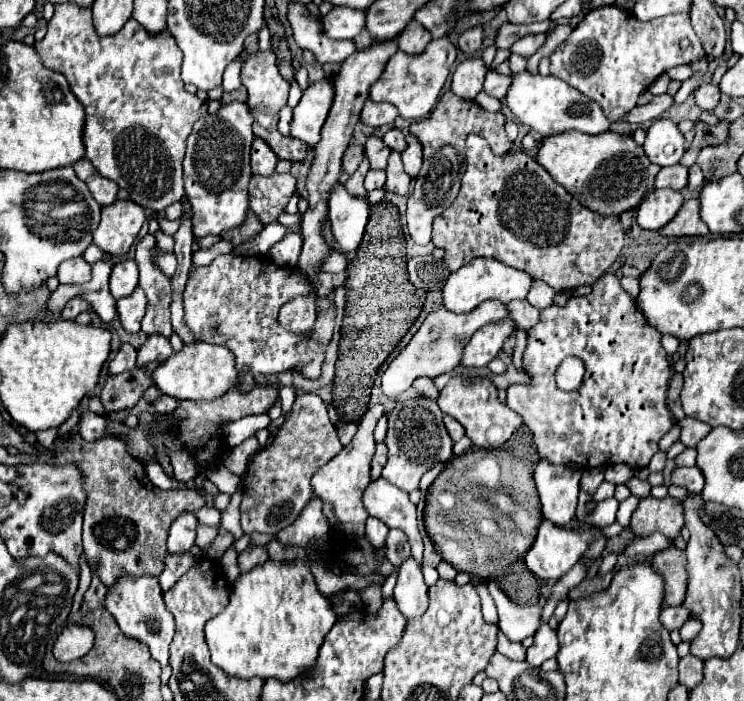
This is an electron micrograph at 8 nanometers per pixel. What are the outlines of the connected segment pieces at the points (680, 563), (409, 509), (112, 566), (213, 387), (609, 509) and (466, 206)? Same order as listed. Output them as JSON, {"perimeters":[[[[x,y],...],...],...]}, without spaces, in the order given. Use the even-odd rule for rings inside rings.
{"perimeters":[[[[675,545],[653,555],[653,567],[665,579],[665,607],[677,607],[687,593],[687,557]]],[[[381,477],[369,483],[363,495],[363,503],[371,517],[381,519],[387,527],[401,529],[409,539],[411,555],[423,563],[423,541],[417,529],[417,513],[409,493],[403,493],[399,487],[387,483]]],[[[79,435],[69,437],[59,443],[57,461],[77,461],[87,489],[87,507],[83,521],[83,549],[87,561],[93,563],[99,559],[97,575],[111,587],[121,573],[139,577],[139,575],[161,575],[165,559],[165,541],[169,525],[185,511],[195,513],[205,505],[203,497],[191,489],[157,489],[145,475],[145,467],[127,457],[121,441],[115,437],[103,437],[99,441],[83,441]],[[107,477],[115,477],[111,483]]],[[[203,341],[195,345],[185,345],[179,353],[171,355],[155,369],[153,381],[165,395],[179,401],[213,401],[237,383],[235,355],[221,345],[211,345]]],[[[609,498],[601,501],[599,505],[597,505],[597,509],[593,511],[593,515],[591,515],[591,521],[597,525],[597,527],[601,527],[601,529],[605,529],[607,525],[611,525],[613,521],[615,521],[615,513],[619,509],[619,502],[614,498]]],[[[471,133],[467,137],[467,171],[463,175],[461,193],[455,203],[435,219],[431,241],[435,247],[445,249],[443,261],[449,271],[461,269],[471,259],[491,257],[529,273],[533,279],[545,281],[555,291],[571,291],[607,273],[623,249],[623,229],[617,215],[603,217],[575,201],[575,197],[555,183],[551,175],[521,149],[495,155],[481,135]]]]}

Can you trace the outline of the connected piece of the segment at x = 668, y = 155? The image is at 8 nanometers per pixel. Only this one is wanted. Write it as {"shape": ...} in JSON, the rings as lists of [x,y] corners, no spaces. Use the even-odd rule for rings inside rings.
{"shape":[[[657,119],[647,129],[647,139],[643,143],[643,149],[647,157],[659,167],[677,165],[683,155],[683,135],[673,121]]]}

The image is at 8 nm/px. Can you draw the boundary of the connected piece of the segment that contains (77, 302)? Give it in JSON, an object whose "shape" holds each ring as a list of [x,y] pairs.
{"shape":[[[75,297],[75,299],[71,299],[69,305],[63,309],[61,317],[63,317],[63,319],[75,319],[79,313],[83,313],[83,311],[87,311],[87,309],[89,309],[87,301],[81,299],[81,297]]]}

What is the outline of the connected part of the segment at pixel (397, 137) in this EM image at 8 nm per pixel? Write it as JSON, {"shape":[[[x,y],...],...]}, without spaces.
{"shape":[[[389,129],[385,135],[383,135],[383,143],[391,149],[391,151],[403,151],[405,149],[405,135],[399,131],[399,129]]]}

